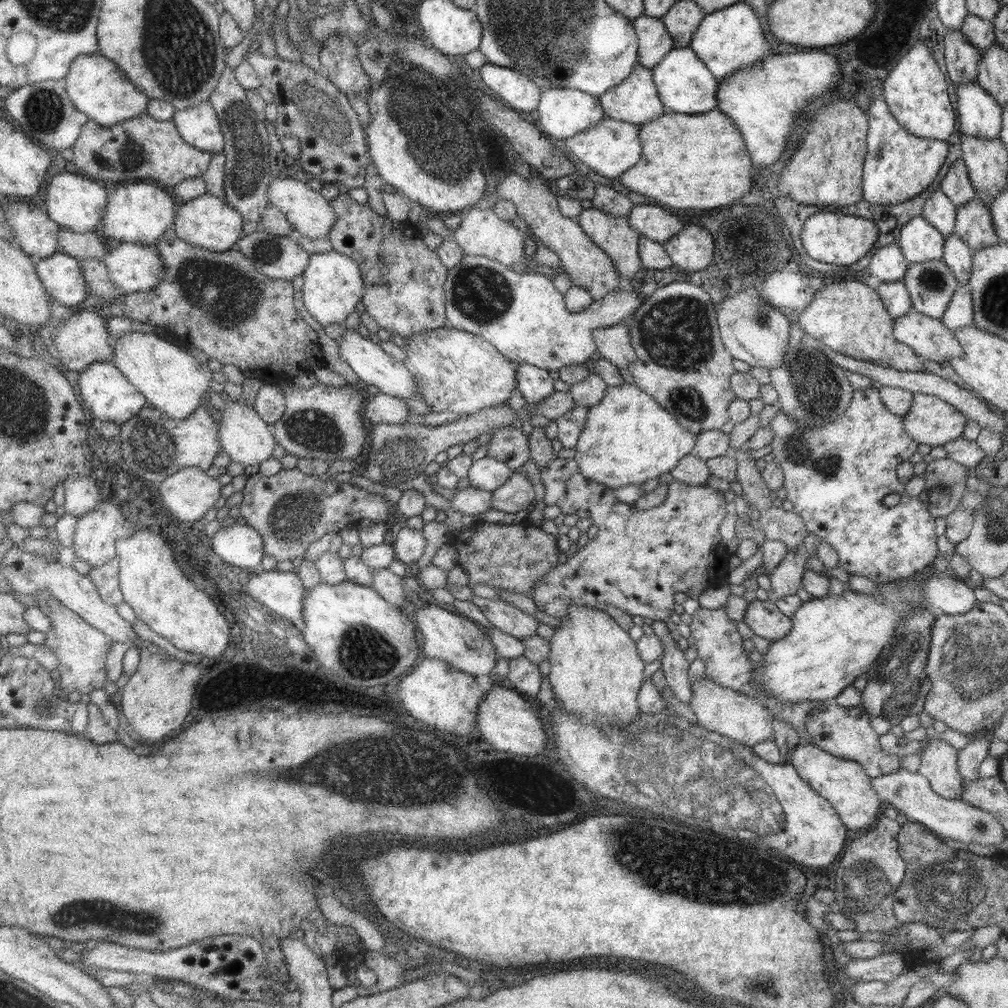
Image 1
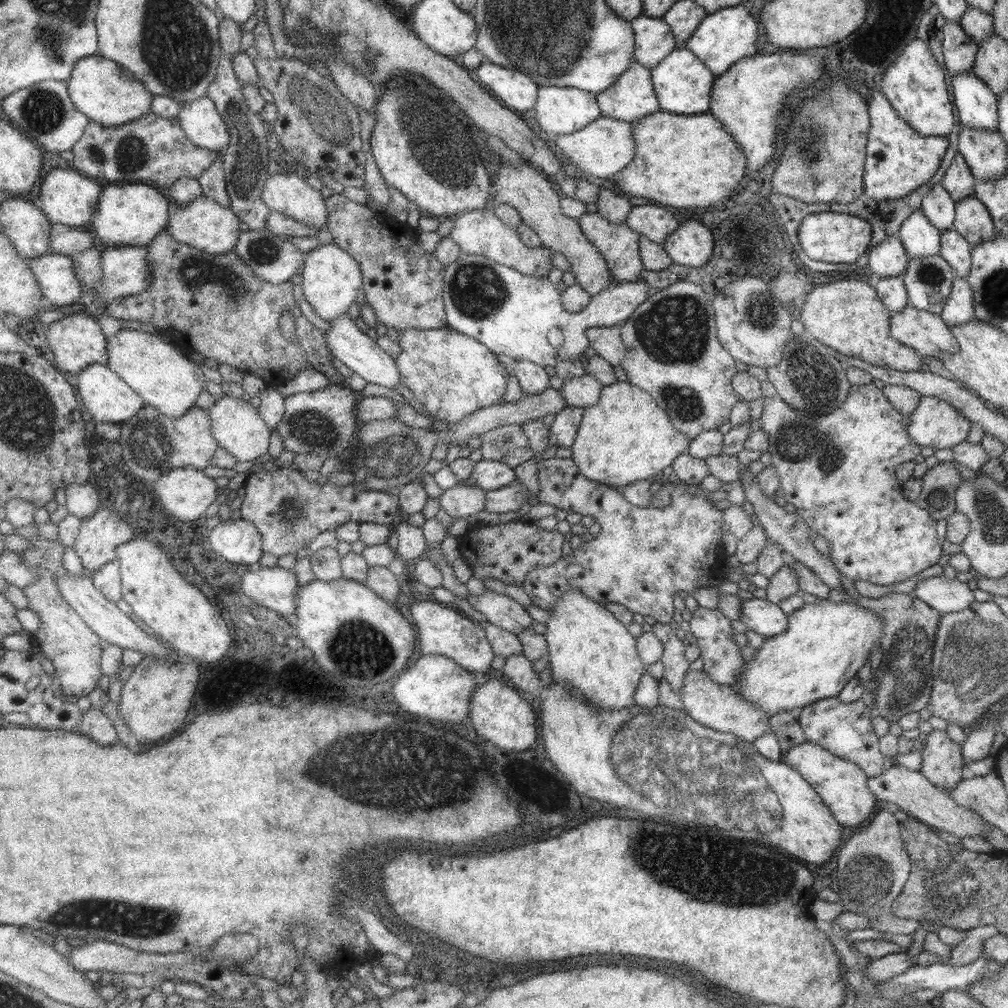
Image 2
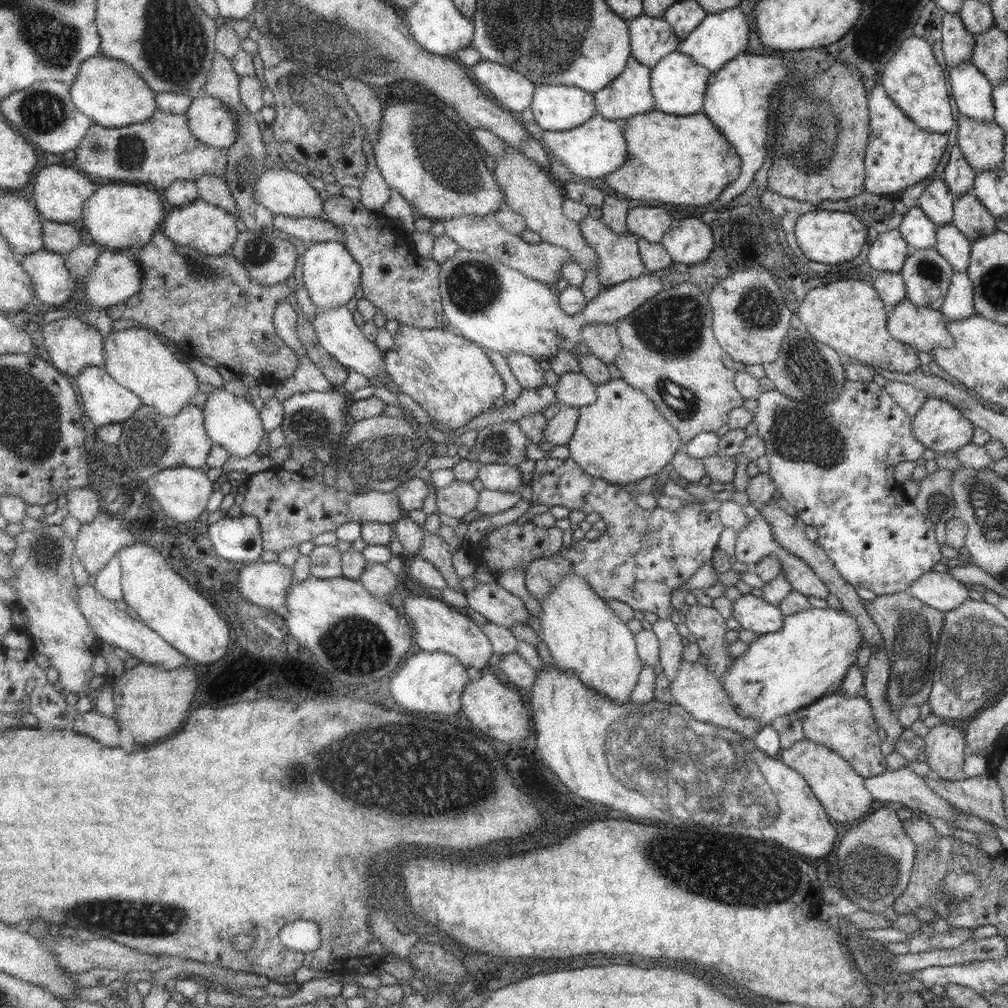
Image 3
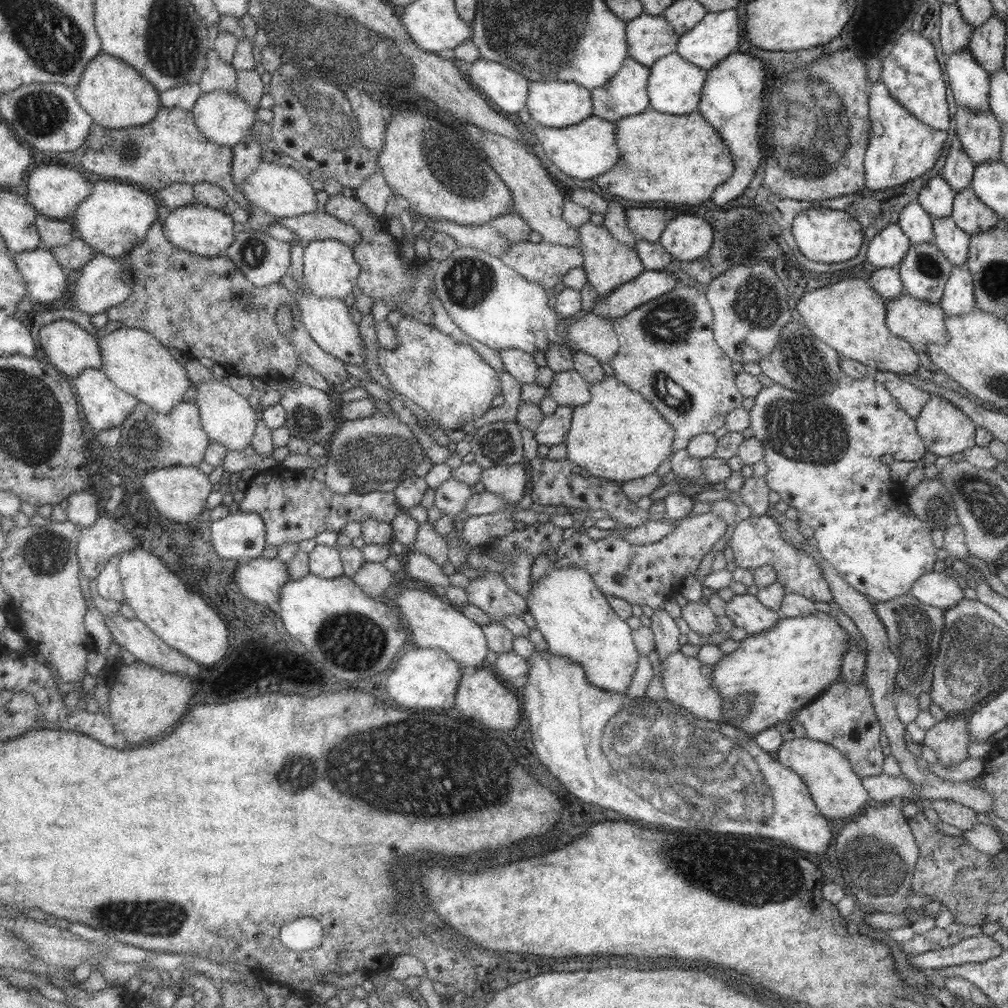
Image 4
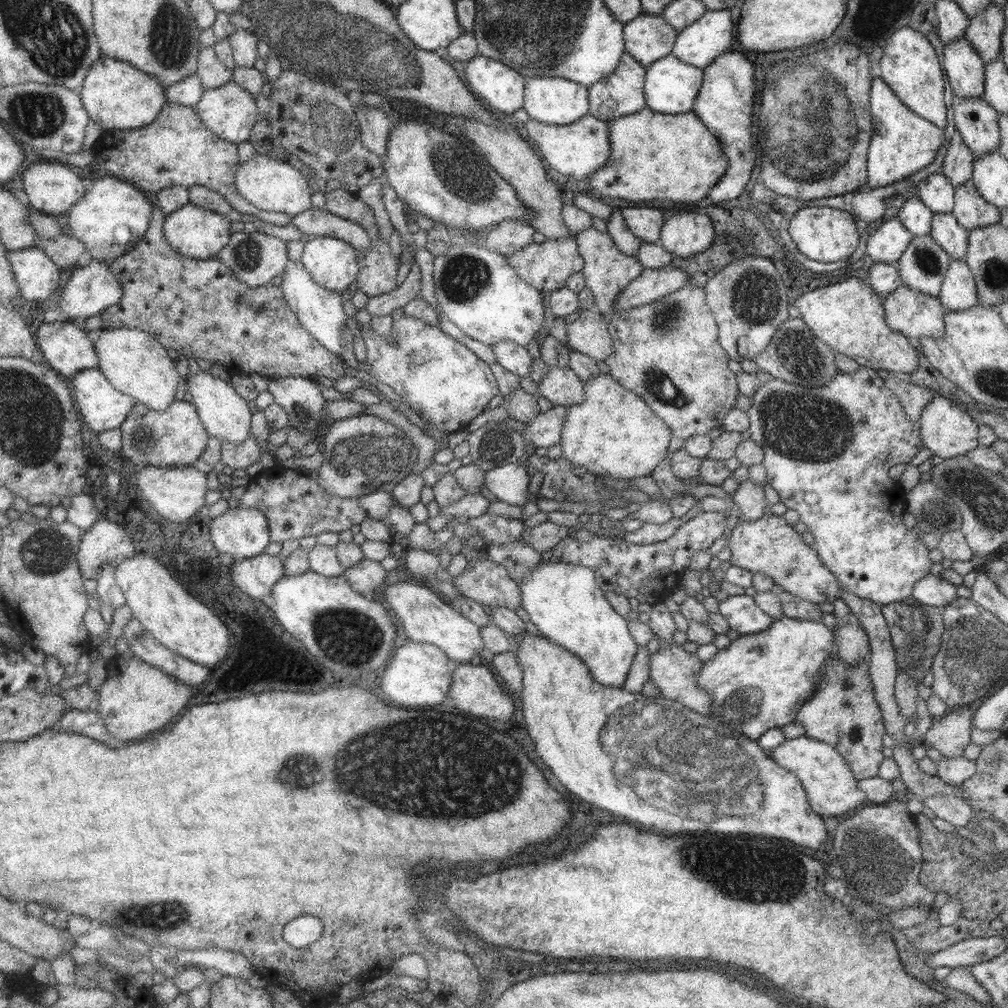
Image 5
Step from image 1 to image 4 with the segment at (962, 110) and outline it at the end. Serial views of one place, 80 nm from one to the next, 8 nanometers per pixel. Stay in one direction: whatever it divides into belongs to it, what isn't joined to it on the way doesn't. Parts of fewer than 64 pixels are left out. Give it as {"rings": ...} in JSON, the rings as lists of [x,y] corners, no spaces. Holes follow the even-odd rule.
{"rings":[[[966,48],[946,57],[945,74],[956,106],[969,110],[990,110],[989,79]]]}

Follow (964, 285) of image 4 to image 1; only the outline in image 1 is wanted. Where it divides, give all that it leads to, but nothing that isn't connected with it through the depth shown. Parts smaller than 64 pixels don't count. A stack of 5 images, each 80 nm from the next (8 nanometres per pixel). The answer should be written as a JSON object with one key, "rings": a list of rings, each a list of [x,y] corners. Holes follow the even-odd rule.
{"rings":[[[968,285],[955,287],[940,321],[951,332],[972,324],[972,297]]]}

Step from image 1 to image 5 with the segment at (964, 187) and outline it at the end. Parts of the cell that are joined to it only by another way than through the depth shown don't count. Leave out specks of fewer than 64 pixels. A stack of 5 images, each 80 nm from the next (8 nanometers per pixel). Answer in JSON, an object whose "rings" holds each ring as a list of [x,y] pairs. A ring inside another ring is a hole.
{"rings":[[[956,132],[951,138],[942,162],[942,175],[953,188],[961,186],[972,177],[974,155],[963,144],[960,134]]]}

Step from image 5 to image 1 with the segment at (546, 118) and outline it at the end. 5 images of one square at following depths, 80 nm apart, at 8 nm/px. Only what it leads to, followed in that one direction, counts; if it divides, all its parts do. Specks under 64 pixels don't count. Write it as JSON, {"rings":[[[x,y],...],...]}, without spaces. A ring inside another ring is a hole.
{"rings":[[[572,88],[541,92],[536,111],[541,130],[555,140],[571,138],[604,117],[598,97]]]}

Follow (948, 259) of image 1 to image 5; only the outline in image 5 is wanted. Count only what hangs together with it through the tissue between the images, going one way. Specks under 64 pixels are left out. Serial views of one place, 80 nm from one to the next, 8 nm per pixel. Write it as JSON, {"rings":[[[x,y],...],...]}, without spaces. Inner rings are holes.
{"rings":[[[933,213],[929,235],[950,259],[963,260],[967,249],[968,231],[957,225],[952,213]]]}

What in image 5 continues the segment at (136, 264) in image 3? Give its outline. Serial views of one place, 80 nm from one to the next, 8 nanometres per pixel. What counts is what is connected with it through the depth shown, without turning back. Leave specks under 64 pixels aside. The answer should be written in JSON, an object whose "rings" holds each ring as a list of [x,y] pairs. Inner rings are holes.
{"rings":[[[91,259],[85,267],[75,270],[65,286],[61,289],[59,306],[59,321],[72,321],[77,318],[89,318],[103,312],[113,304],[117,304],[121,295],[121,284],[115,280],[113,272],[109,270],[110,263]]]}

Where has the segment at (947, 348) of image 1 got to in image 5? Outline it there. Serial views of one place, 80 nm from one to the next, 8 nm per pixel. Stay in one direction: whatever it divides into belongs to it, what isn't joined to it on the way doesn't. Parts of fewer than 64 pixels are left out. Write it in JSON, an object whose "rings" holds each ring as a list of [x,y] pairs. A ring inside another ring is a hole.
{"rings":[[[899,286],[882,301],[884,321],[907,338],[943,338],[946,310],[938,297]]]}

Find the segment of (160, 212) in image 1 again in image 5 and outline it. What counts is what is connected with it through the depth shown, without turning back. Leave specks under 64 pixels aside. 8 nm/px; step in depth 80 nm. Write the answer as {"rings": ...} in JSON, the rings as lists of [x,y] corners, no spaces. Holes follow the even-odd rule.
{"rings":[[[101,177],[88,183],[85,194],[67,211],[62,225],[66,234],[85,246],[91,259],[111,262],[130,252],[143,239],[153,203],[150,195],[121,178]]]}

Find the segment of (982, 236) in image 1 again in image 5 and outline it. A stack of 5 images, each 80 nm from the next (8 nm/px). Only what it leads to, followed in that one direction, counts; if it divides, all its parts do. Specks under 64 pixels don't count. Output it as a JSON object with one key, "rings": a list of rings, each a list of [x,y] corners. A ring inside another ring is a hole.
{"rings":[[[970,180],[955,188],[952,214],[957,225],[968,232],[1000,223],[1000,211],[979,196]]]}

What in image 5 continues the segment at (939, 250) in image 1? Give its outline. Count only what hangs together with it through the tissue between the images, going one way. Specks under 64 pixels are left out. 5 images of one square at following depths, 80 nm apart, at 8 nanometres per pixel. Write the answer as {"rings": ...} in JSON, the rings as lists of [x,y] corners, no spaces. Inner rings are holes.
{"rings":[[[916,196],[908,198],[896,218],[912,237],[929,235],[933,213]]]}

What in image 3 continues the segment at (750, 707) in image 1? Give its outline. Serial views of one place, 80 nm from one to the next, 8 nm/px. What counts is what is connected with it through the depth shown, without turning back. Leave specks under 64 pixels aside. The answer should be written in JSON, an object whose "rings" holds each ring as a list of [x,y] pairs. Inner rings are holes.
{"rings":[[[682,659],[676,677],[670,681],[669,692],[671,692],[675,703],[698,722],[705,722],[721,729],[735,731],[741,737],[749,740],[762,728],[762,726],[759,726],[759,722],[755,722],[753,718],[739,716],[737,708],[731,708],[731,702],[727,698],[725,690],[721,688],[721,682],[707,670],[706,665],[699,664],[697,661],[686,662]]]}

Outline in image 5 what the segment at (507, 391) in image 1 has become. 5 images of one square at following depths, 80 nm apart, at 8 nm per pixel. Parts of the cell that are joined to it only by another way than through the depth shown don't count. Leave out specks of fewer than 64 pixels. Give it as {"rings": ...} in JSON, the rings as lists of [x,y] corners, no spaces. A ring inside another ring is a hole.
{"rings":[[[404,315],[392,322],[388,338],[381,338],[371,329],[367,331],[357,329],[357,331],[357,335],[360,334],[363,340],[366,352],[365,361],[359,362],[359,368],[363,369],[361,372],[365,371],[379,382],[393,388],[395,393],[406,400],[409,404],[407,406],[423,414],[423,417],[428,419],[427,422],[445,434],[465,429],[469,421],[479,416],[489,400],[498,394],[497,381],[489,365],[479,360],[463,344],[443,333],[439,327]]]}

